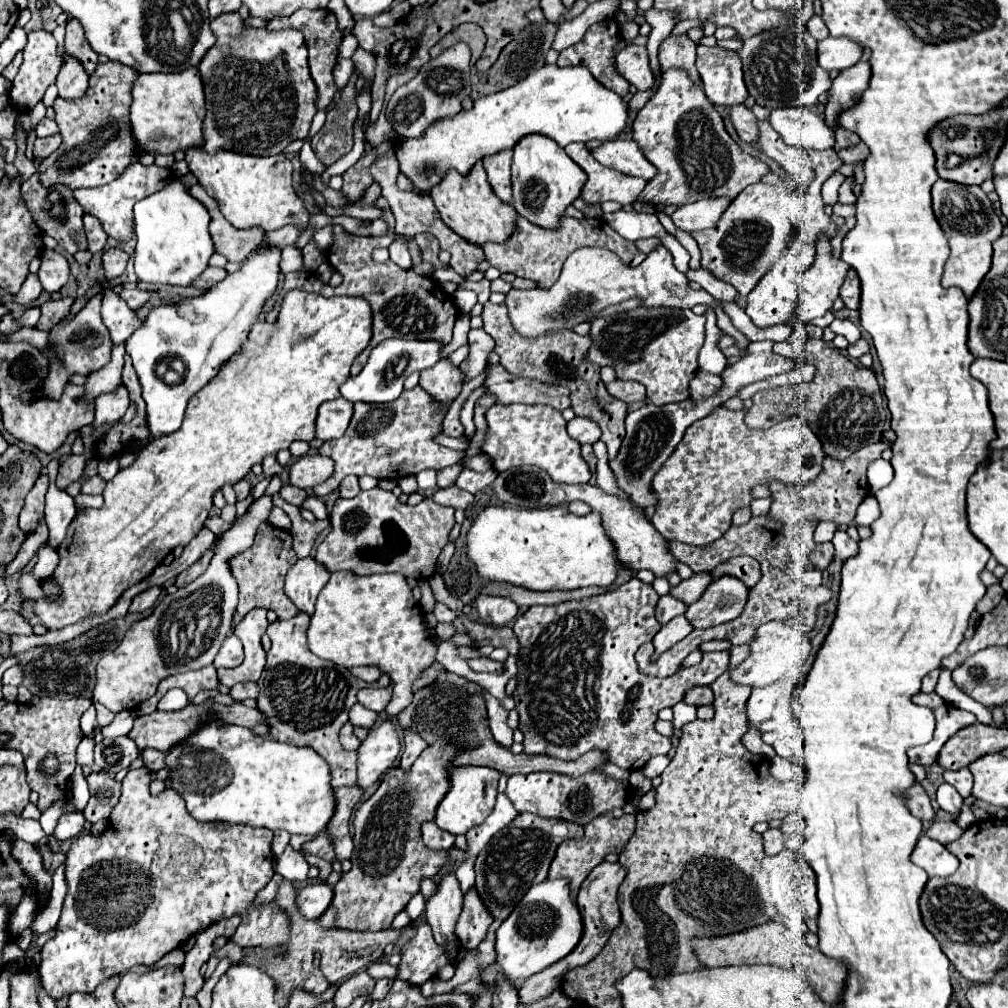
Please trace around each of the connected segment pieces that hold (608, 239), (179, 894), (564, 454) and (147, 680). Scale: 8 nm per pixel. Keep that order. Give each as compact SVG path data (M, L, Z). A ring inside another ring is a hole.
M565 216L565 224L557 230L557 232L549 232L545 228L537 228L535 224L531 224L525 218L519 218L517 222L517 232L505 242L505 244L485 244L485 260L497 268L499 272L515 272L515 276L521 278L529 278L533 282L537 282L537 288L551 288L563 268L565 258L583 246L603 246L613 250L625 264L629 266L639 266L647 254L639 252L635 248L633 242L625 240L623 236L619 236L605 220L595 220L595 218L585 218L585 220L577 220L571 216Z
M139 768L139 770L131 770L125 780L123 780L123 788L121 788L121 800L115 806L115 810L111 812L109 818L109 828L101 834L101 836L79 836L73 840L69 852L67 852L67 860L65 860L65 880L67 880L67 896L65 896L61 917L56 925L56 935L51 938L40 951L41 964L39 973L43 986L47 990L47 994L55 1000L69 996L73 992L93 992L101 982L105 982L111 976L119 976L127 970L131 970L133 966L153 966L155 962L159 962L167 952L179 948L191 934L195 934L199 928L207 928L213 922L219 922L221 918L231 918L237 916L241 918L241 924L237 928L237 934L233 936L233 942L243 946L243 948L273 948L273 946L285 946L289 942L289 918L287 914L275 904L261 904L261 906L253 906L255 902L255 894L267 886L267 882L273 878L273 854L271 854L271 840L273 840L273 832L265 830L265 828L249 828L243 824L229 824L229 822L199 822L195 820L187 808L185 808L185 800L181 798L179 792L167 788L163 790L159 796L151 796L149 794L149 784L151 784L151 770L147 768Z
M493 404L485 412L487 436L483 440L483 454L493 462L495 472L519 468L523 464L545 470L559 484L583 484L591 474L585 460L579 454L577 440L567 436L565 418L551 406L527 406L527 404Z
M271 478L265 496L253 502L247 514L235 520L233 528L221 536L215 548L215 556L205 574L201 574L185 588L179 588L175 594L167 594L157 604L151 616L135 622L125 634L123 642L97 662L97 678L93 688L93 698L97 702L107 706L111 712L137 708L157 692L157 686L163 678L213 664L221 640L225 640L225 636L229 634L229 624L237 606L237 582L229 572L227 558L243 552L253 544L259 524L269 518L269 512L273 508L271 496L279 492L281 486L283 484L279 478Z

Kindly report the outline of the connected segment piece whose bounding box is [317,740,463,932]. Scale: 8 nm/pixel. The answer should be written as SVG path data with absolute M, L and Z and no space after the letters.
M447 740L427 746L409 770L391 768L383 776L377 792L357 808L353 820L353 868L333 886L333 904L329 912L317 920L321 926L361 932L385 930L419 892L421 880L435 878L441 872L449 852L427 848L421 838L421 824L435 820L435 810L449 792L449 768L453 768L453 758L461 754L461 750L461 746Z

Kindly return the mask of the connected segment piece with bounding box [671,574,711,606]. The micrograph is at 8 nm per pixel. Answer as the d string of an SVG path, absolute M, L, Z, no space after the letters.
M695 574L693 578L683 580L677 588L671 588L671 594L677 600L681 600L681 602L685 602L689 606L689 604L693 604L705 592L705 588L709 586L709 582L711 582L709 574Z

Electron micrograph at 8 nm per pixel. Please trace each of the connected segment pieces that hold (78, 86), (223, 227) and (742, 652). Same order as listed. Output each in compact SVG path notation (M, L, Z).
M65 56L65 64L57 76L57 88L59 96L67 100L77 100L85 96L89 88L89 76L83 72L79 60L71 60L69 56Z
M195 184L189 188L189 192L209 210L211 214L211 224L209 224L209 234L211 240L215 244L215 252L225 256L229 262L237 262L241 264L261 242L263 234L257 232L255 228L249 232L241 232L237 228L233 228L231 222L225 220L225 216L219 212L217 202L207 196L207 192L203 190L201 184Z
M747 644L745 646L731 646L729 648L729 658L731 658L729 668L737 668L747 656L749 656L749 646Z

